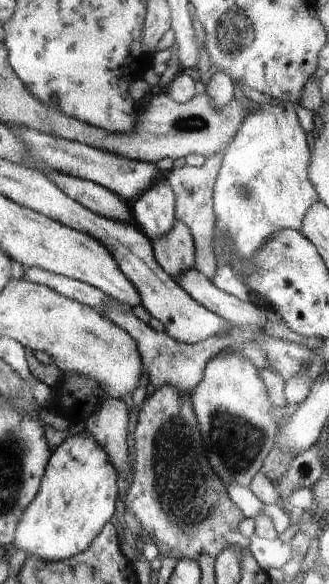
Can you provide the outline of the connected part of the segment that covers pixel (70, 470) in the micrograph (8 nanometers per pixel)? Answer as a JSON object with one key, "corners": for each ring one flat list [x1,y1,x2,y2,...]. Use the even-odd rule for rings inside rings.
{"corners":[[83,424,69,425,68,430,72,434,58,446,51,457,42,489,33,504,25,511,21,519,16,541,17,549,23,549,33,556,41,557,48,561,60,561,75,557,83,553,89,545,103,532,111,516,115,514,115,502,117,502,117,473,115,467,107,462,107,451,96,441,93,436,78,434,85,428]]}

